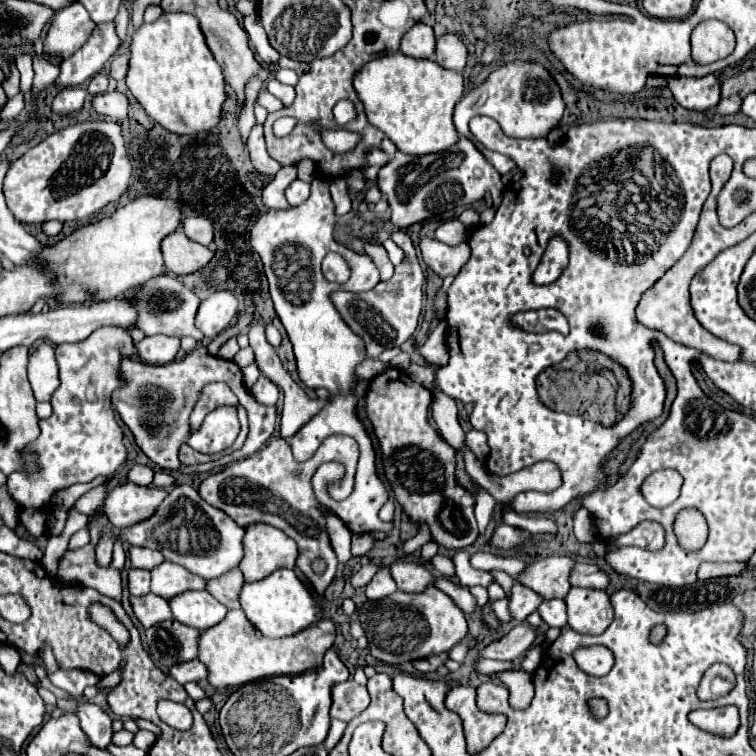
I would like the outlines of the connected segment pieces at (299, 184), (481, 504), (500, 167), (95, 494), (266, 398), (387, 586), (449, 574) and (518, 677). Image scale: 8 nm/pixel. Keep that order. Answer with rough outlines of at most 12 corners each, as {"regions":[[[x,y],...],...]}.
{"regions":[[[298,180],[286,188],[292,206],[302,204],[310,196],[310,184]],[[480,485],[475,495],[475,517],[479,534],[489,524],[494,498]],[[498,152],[482,154],[490,160],[500,174],[506,174],[516,166],[508,156]],[[96,486],[86,492],[74,510],[90,516],[104,500],[106,488]],[[266,376],[252,386],[260,404],[274,406],[280,390]],[[380,570],[366,586],[368,600],[382,600],[396,592],[388,570]],[[442,554],[432,560],[438,576],[454,578],[454,562]],[[514,669],[498,678],[509,691],[509,703],[526,709],[534,697],[532,675]]]}

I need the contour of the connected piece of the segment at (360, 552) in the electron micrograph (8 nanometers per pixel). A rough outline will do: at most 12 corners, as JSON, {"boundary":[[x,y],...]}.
{"boundary":[[352,534],[352,552],[364,556],[372,550],[370,534]]}

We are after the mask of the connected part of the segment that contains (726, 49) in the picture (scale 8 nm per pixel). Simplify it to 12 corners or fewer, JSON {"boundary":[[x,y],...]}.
{"boundary":[[720,20],[692,32],[691,52],[700,65],[734,52],[734,32]]}

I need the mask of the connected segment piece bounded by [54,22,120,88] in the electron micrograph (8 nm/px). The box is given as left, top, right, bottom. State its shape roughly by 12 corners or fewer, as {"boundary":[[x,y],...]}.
{"boundary":[[112,22],[96,26],[88,44],[60,64],[54,84],[84,84],[116,54]]}

